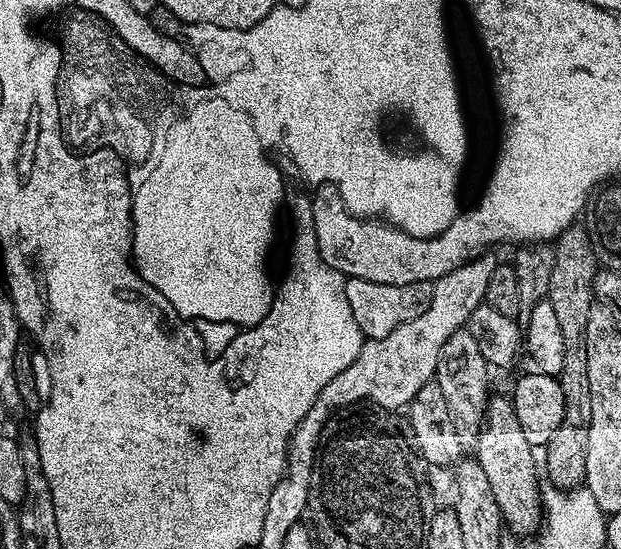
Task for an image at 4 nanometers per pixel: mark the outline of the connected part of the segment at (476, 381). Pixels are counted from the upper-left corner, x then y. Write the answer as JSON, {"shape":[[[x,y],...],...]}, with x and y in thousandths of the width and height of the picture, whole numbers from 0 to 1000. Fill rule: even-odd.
{"shape":[[[749,596],[731,605],[710,632],[697,694],[710,709],[710,719],[715,721],[717,738],[723,756],[728,758],[738,800],[749,811],[763,809],[771,794],[784,732],[791,725],[787,678],[791,676],[784,658],[770,638],[768,617],[762,616],[760,607]]]}

